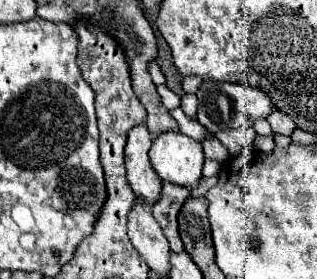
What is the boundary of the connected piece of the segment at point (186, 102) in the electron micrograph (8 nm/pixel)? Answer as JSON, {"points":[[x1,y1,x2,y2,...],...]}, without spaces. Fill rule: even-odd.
{"points":[[185,94,181,100,181,108,187,112,189,118,197,120,197,98,193,94]]}

